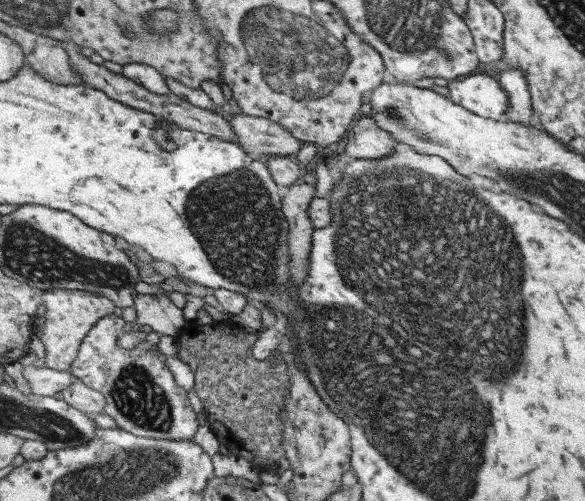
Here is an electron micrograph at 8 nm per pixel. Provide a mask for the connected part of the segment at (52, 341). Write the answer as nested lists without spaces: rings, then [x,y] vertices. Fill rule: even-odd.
[[[70,289],[45,291],[43,299],[47,308],[44,314],[45,323],[40,330],[36,326],[35,334],[46,350],[44,366],[59,371],[68,371],[79,356],[80,347],[83,346],[84,340],[87,339],[95,324],[114,312],[115,301],[90,291]]]

